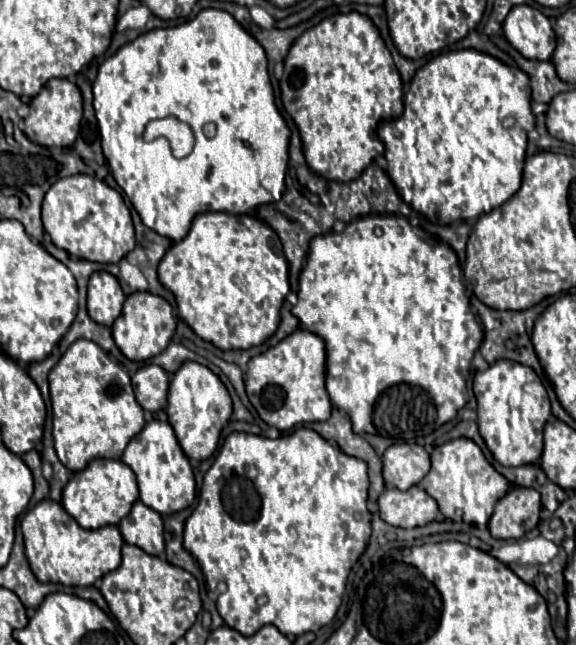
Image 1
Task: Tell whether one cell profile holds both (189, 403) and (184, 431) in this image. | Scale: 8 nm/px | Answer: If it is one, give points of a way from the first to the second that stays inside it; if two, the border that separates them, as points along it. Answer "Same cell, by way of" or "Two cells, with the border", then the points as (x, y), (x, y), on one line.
Same cell, by way of (183, 417)

